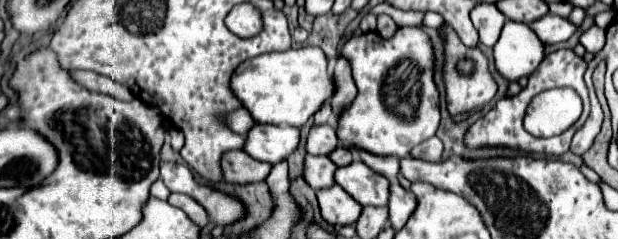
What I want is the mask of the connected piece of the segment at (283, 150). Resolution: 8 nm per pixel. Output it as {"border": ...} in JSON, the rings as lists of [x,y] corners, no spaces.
{"border":[[[254,125],[246,133],[244,151],[264,163],[276,163],[286,159],[298,147],[300,131],[292,127],[278,127],[278,125]]]}

